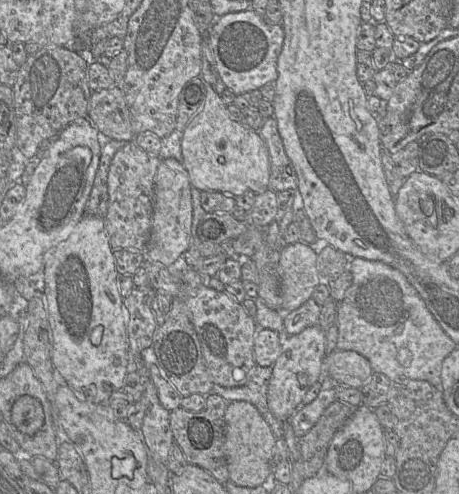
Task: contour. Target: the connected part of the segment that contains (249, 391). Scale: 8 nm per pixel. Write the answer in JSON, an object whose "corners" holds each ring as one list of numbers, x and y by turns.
{"corners":[[256,364,248,374,245,385,240,387,222,387,215,385,210,394,222,396,227,403,232,401,247,401,253,404,269,424,276,440,283,437,282,422,279,421,268,407,268,386,272,376,272,367,262,367]]}

